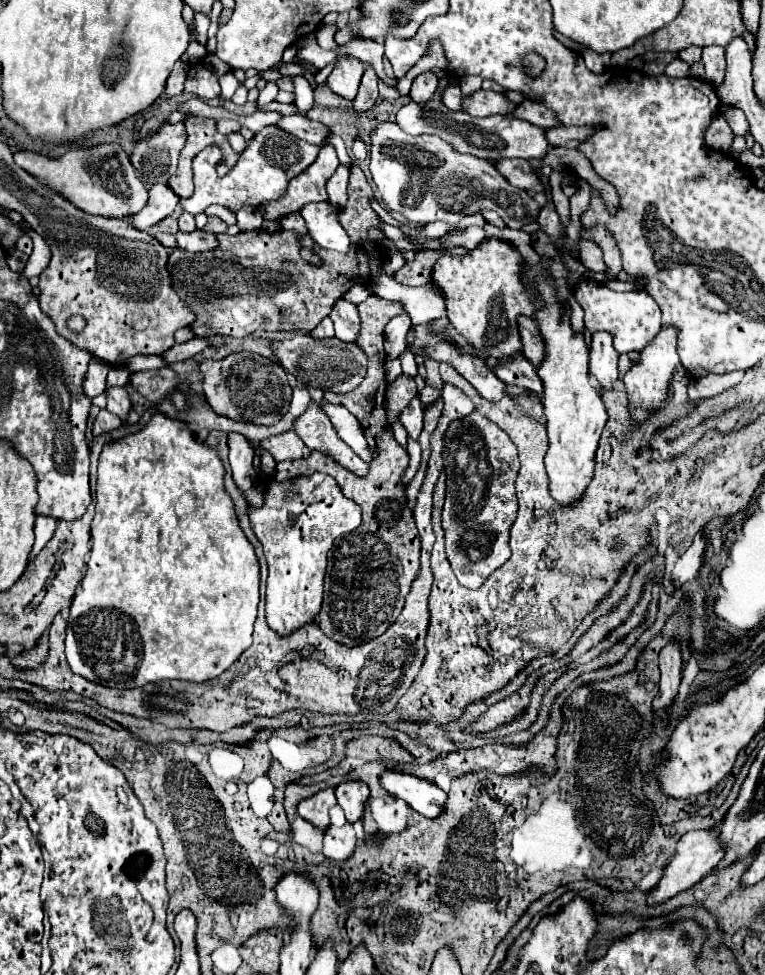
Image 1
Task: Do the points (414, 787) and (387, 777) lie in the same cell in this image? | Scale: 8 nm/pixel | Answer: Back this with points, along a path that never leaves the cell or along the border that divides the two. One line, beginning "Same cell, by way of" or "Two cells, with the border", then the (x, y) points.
Same cell, by way of (401, 783)

